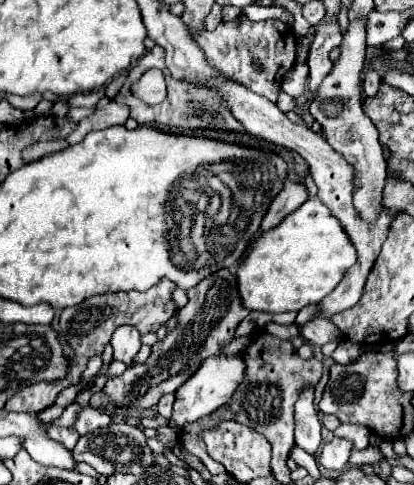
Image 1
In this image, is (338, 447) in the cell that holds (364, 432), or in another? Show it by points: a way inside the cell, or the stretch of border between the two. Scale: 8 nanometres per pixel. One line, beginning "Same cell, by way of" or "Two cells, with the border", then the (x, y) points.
Two cells, with the border (335, 436), (345, 437), (346, 439), (352, 441), (352, 443), (354, 444), (353, 450)

